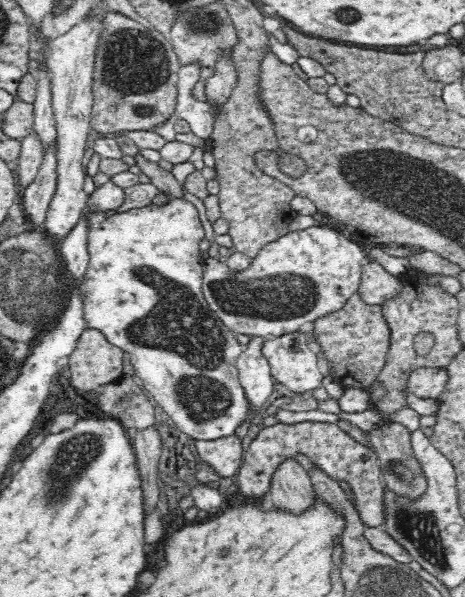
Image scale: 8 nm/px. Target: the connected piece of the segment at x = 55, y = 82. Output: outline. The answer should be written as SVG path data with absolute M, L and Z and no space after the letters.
M96 17L86 19L73 26L67 33L49 42L44 66L50 80L52 113L56 125L56 190L48 206L42 228L44 234L54 241L56 250L69 232L79 223L87 206L89 194L84 192L87 172L82 168L84 150L87 148L92 112L92 81L96 46L100 40L102 25Z

